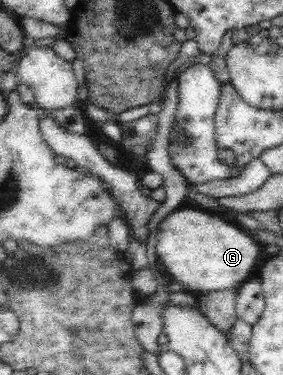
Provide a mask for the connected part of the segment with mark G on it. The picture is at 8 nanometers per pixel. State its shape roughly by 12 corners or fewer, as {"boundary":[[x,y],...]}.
{"boundary":[[201,207],[159,224],[156,256],[191,293],[238,288],[262,244]]}

